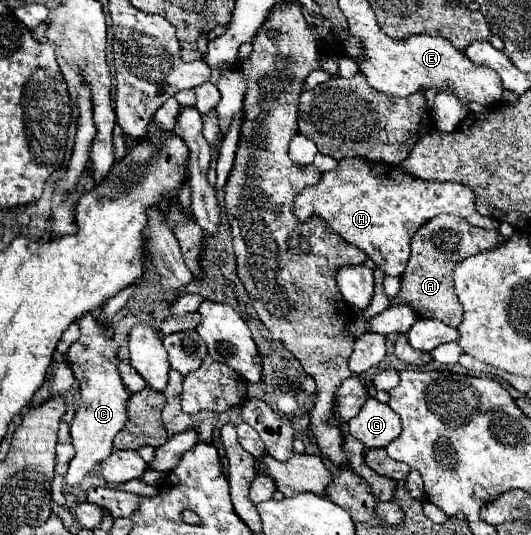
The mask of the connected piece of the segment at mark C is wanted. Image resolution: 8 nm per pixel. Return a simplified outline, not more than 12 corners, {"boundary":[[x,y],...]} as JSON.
{"boundary":[[95,319],[67,361],[81,389],[71,421],[77,453],[65,483],[81,481],[111,453],[129,393],[117,345]]}

